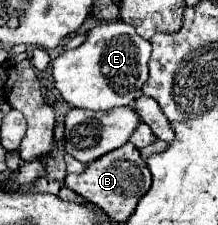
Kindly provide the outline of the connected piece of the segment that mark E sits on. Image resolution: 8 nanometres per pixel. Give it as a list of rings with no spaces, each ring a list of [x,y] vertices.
[[[102,21],[88,31],[86,41],[72,51],[64,51],[52,61],[54,85],[62,99],[80,109],[108,111],[114,107],[132,105],[142,95],[142,85],[148,79],[148,59],[152,45],[142,39],[132,25],[118,21]]]

